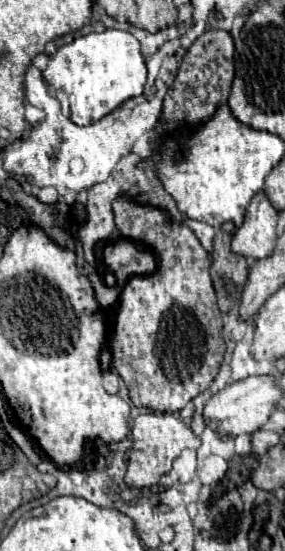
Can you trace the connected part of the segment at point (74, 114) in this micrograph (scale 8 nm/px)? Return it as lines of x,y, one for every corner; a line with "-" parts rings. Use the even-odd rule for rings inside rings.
106,29
102,33
88,33
62,45
54,55
48,55
48,65
42,79
54,89
62,105
62,113
76,125
90,125
126,99
142,93
146,83
146,65
140,53
140,43
128,31

